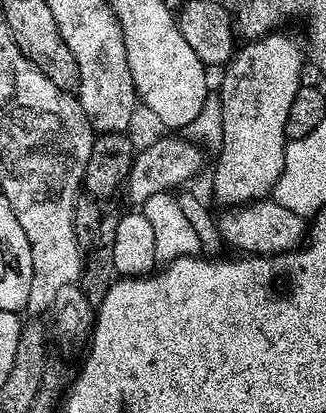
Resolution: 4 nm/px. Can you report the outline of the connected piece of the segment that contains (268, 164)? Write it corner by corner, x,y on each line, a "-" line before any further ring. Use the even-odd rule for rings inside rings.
269,32
263,38
241,45
223,71
224,79
218,91
222,108
222,140
218,147
220,155
216,158
216,171
212,174
212,190
221,207
235,208
267,199
282,176
284,148
288,138
286,116
290,116
290,104
294,104
294,96
302,85
300,77
304,74
304,58
306,62
302,46
300,51
299,44
284,33
288,32

